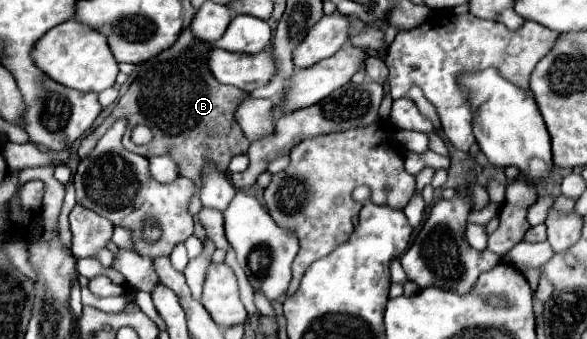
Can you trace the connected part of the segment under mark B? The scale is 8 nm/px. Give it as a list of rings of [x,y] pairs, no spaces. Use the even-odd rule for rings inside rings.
[[[185,29],[169,49],[145,61],[137,77],[129,85],[127,93],[115,103],[113,111],[103,119],[101,125],[97,125],[91,133],[87,133],[81,139],[81,145],[77,149],[79,157],[85,159],[93,151],[97,141],[103,137],[103,133],[113,125],[113,121],[125,117],[129,121],[123,137],[125,149],[131,149],[131,153],[137,153],[141,157],[169,155],[177,163],[179,175],[191,179],[195,185],[193,197],[189,201],[189,213],[197,215],[203,207],[199,199],[199,189],[201,167],[205,159],[213,159],[221,171],[227,171],[231,157],[245,153],[249,147],[249,141],[245,139],[241,127],[237,127],[237,121],[233,119],[237,103],[247,93],[231,85],[221,85],[217,83],[217,79],[213,79],[213,75],[209,75],[209,69],[205,67],[205,55],[209,53],[209,49],[211,45],[193,39],[191,29]],[[135,125],[147,125],[153,131],[151,143],[135,145],[131,141],[131,129]]]

